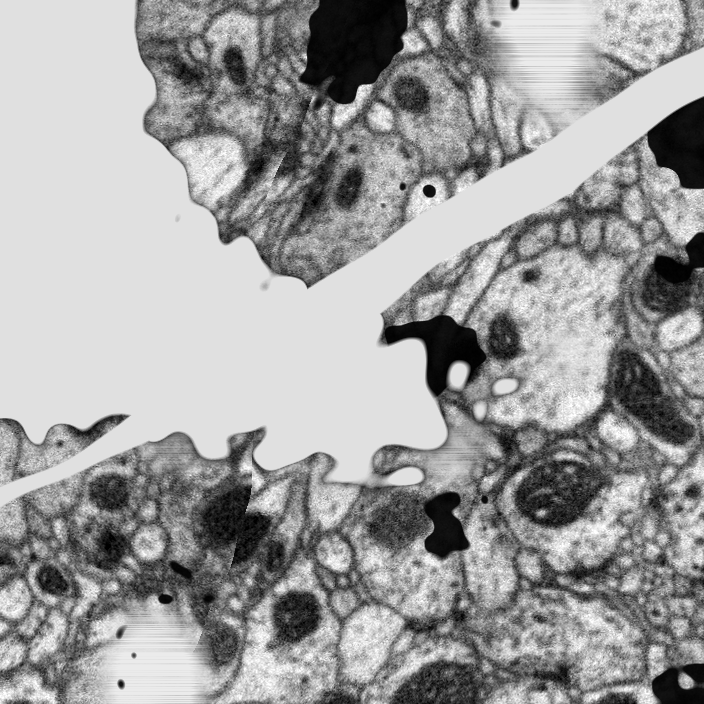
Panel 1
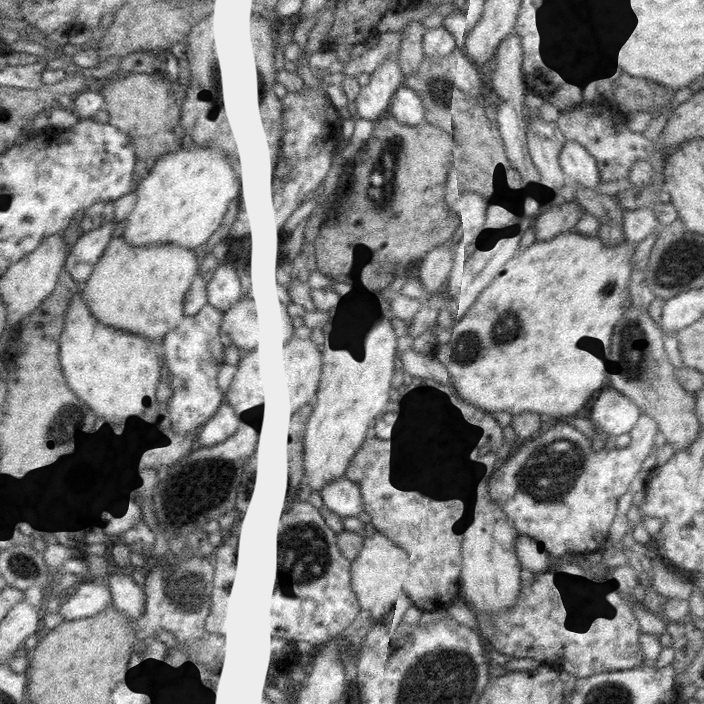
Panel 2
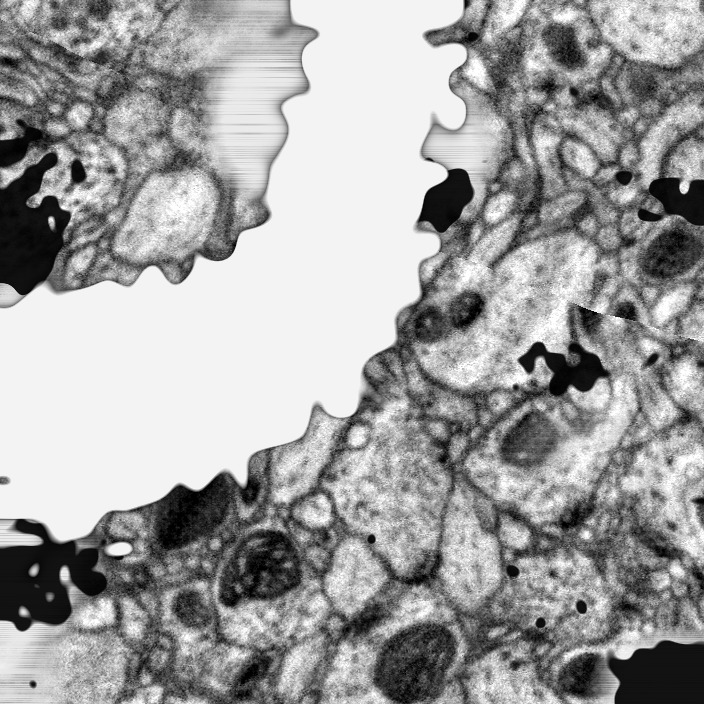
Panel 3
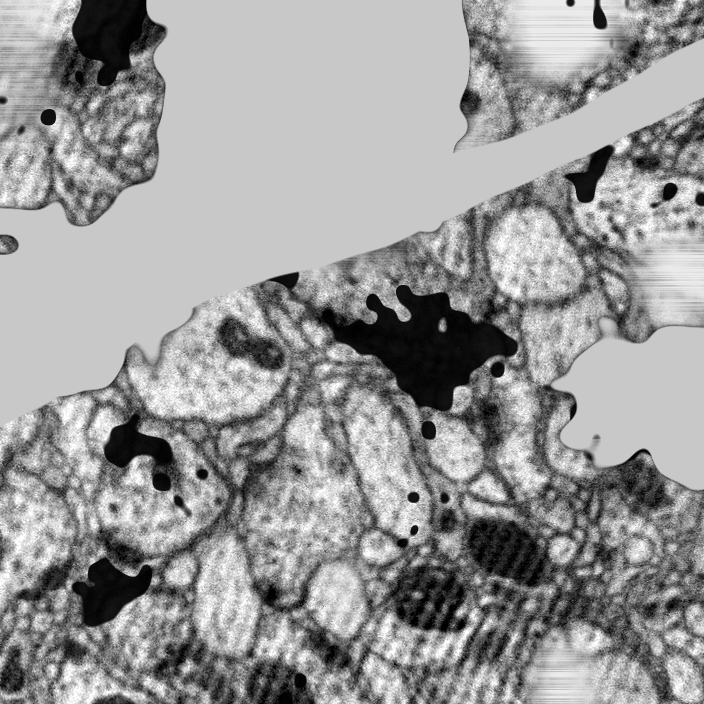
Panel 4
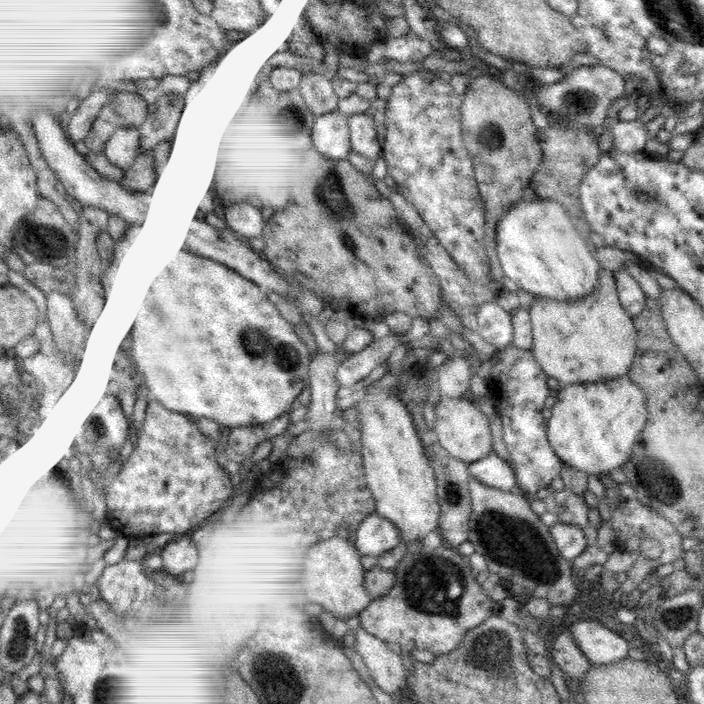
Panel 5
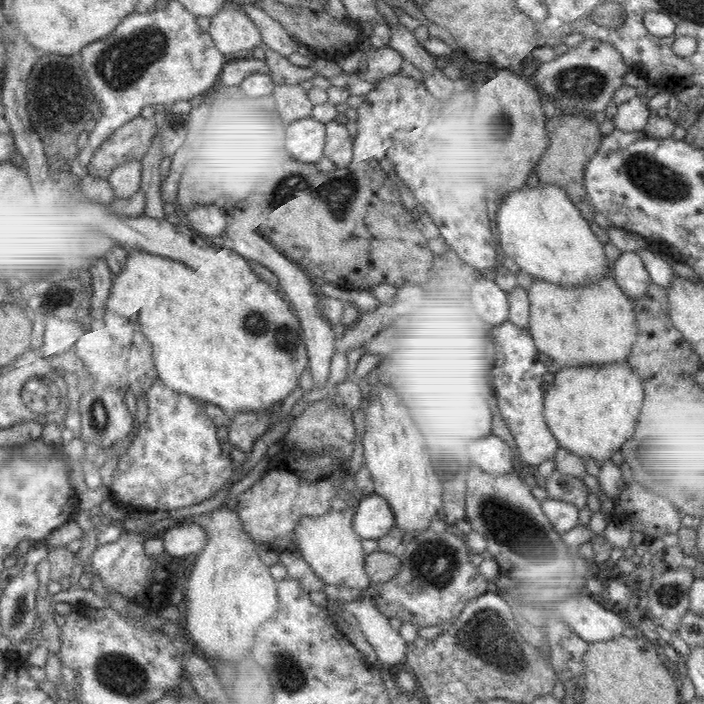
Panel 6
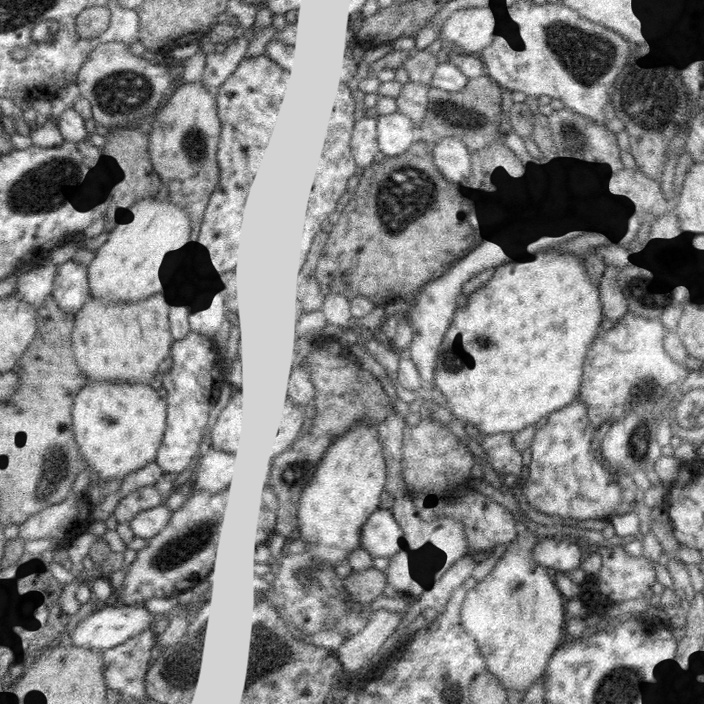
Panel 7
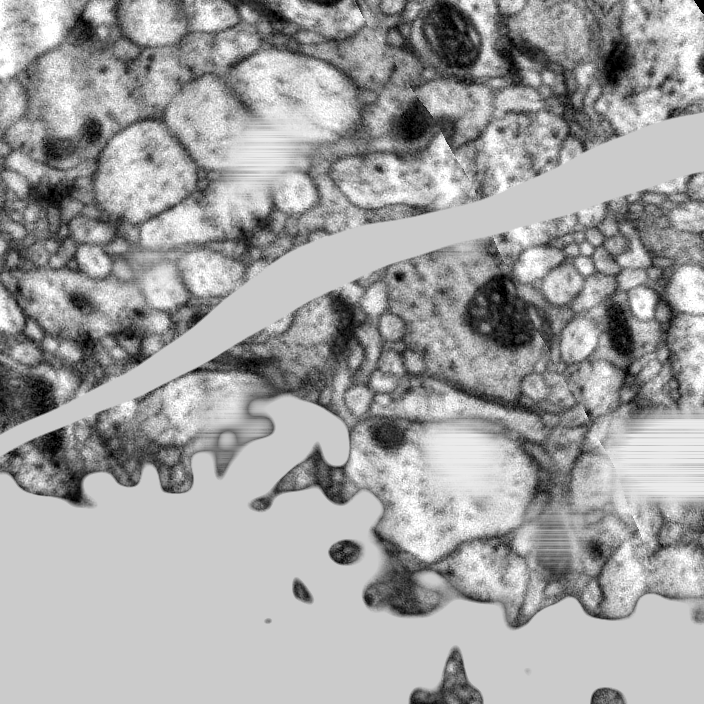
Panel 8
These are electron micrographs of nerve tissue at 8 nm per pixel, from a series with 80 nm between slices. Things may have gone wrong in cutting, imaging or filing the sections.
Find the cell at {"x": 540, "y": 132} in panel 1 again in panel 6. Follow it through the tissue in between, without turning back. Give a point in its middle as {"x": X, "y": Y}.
{"x": 124, "y": 182}

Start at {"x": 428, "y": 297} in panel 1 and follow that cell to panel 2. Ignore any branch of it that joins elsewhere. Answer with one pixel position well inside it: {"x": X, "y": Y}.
{"x": 435, "y": 266}

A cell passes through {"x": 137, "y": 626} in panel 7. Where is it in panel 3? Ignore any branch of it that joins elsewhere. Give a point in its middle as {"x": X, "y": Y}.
{"x": 97, "y": 614}

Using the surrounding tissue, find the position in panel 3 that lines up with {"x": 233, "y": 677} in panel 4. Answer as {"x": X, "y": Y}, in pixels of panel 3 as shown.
{"x": 464, "y": 642}

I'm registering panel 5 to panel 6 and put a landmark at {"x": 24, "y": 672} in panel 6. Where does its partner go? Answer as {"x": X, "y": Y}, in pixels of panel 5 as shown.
{"x": 27, "y": 696}

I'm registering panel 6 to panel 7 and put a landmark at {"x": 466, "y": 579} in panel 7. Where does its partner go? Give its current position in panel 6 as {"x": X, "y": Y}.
{"x": 281, "y": 564}

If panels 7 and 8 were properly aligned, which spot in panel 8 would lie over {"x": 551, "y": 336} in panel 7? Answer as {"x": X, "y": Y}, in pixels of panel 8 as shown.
{"x": 471, "y": 510}

